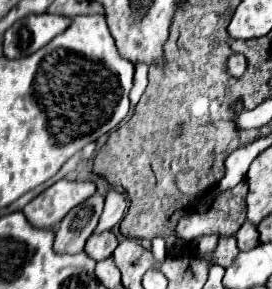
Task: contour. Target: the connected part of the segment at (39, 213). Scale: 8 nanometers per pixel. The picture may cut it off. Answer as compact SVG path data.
M59 180L53 186L49 186L45 192L41 192L37 198L33 198L25 208L23 214L27 216L29 224L35 228L53 228L63 220L63 216L95 194L95 182L71 182L71 180Z

